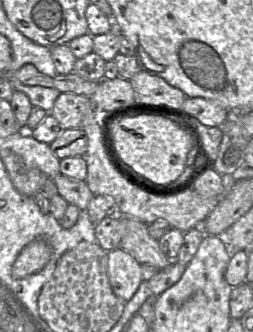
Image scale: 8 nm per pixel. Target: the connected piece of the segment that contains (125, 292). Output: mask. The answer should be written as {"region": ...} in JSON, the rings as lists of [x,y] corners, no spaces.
{"region":[[[120,247],[108,251],[107,274],[113,293],[125,302],[133,297],[143,281],[141,264]]]}

